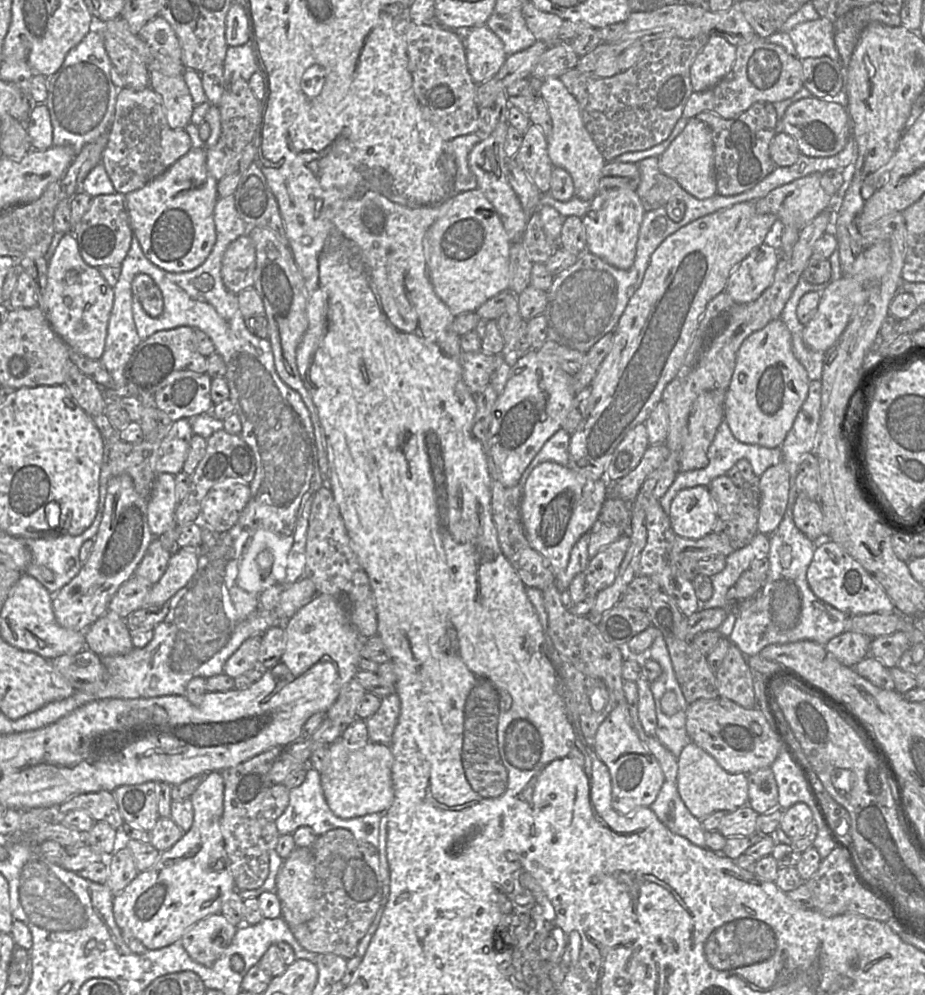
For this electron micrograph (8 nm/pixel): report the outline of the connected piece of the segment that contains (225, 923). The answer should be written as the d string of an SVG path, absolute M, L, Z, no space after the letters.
M216 913L190 927L180 942L192 960L203 966L211 966L231 944L236 931L236 926L222 914Z

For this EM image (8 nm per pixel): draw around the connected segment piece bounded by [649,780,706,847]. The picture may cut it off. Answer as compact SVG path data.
M677 781L663 783L649 808L672 833L683 836L696 846L705 847L706 831L701 820L693 816L681 800Z

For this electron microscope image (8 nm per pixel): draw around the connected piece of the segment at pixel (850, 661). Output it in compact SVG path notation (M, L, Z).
M845 632L826 643L825 648L839 663L855 667L870 653L874 639L858 632Z

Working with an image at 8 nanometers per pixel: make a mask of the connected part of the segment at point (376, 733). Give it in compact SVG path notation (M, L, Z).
M397 694L381 698L378 710L366 719L369 741L389 745L400 713L400 699Z

